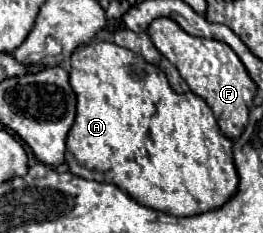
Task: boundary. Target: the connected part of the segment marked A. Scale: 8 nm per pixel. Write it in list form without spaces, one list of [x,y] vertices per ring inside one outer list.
[[[95,41],[77,47],[71,55],[69,83],[77,95],[77,115],[65,149],[65,159],[73,175],[113,183],[125,189],[137,203],[177,217],[217,209],[237,191],[239,179],[233,165],[231,139],[221,135],[209,105],[195,93],[177,95],[157,65],[115,43]]]

